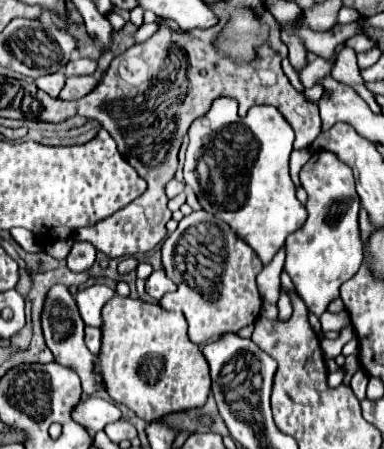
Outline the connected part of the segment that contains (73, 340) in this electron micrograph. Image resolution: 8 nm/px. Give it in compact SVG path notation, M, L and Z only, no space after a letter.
M53 285L49 289L41 321L43 321L43 333L45 333L47 347L55 355L55 361L59 365L71 367L79 375L85 395L95 393L97 391L97 379L95 379L95 371L93 371L93 359L95 357L93 357L93 353L83 343L83 327L85 327L85 323L83 323L79 311L77 311L73 295L69 293L69 289L65 285Z

